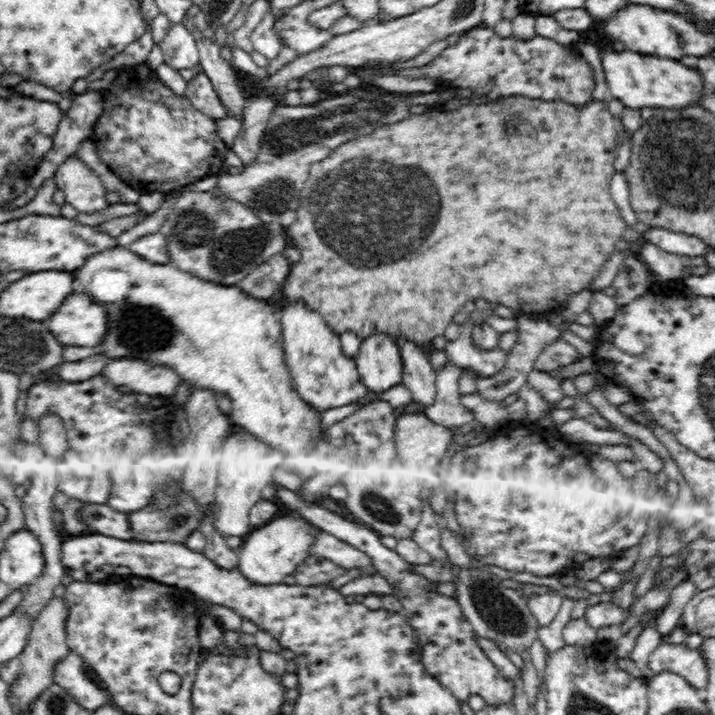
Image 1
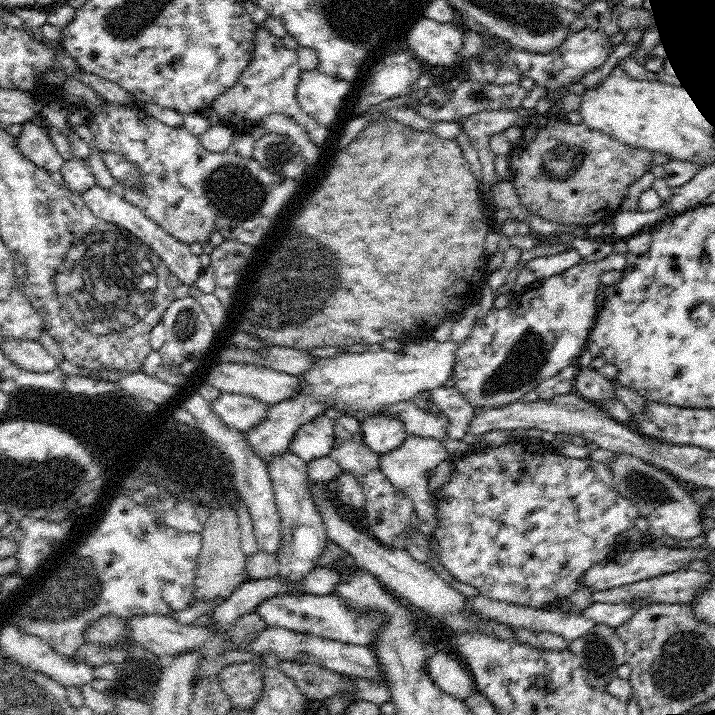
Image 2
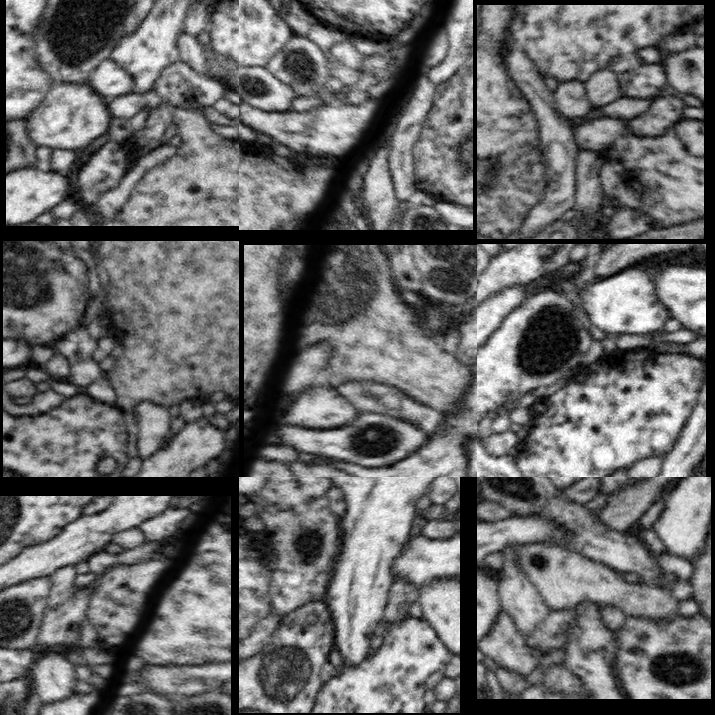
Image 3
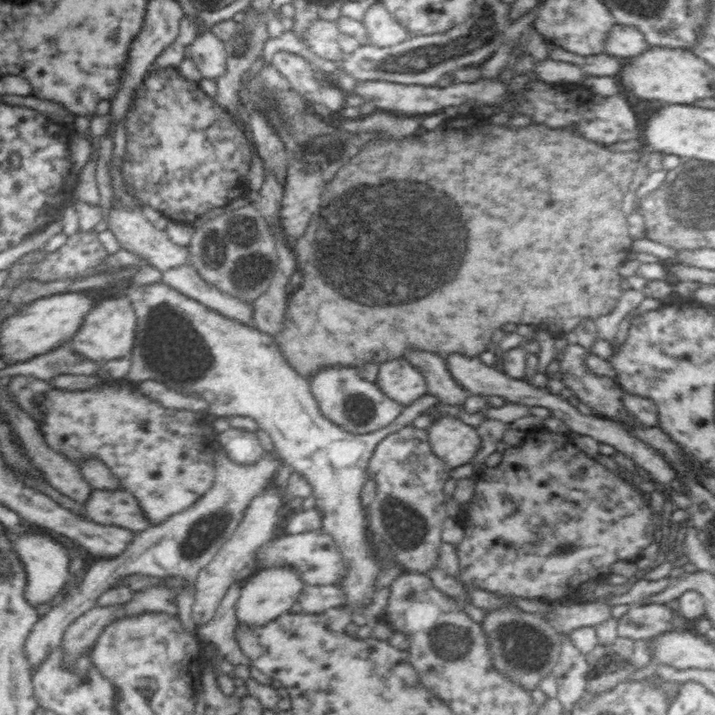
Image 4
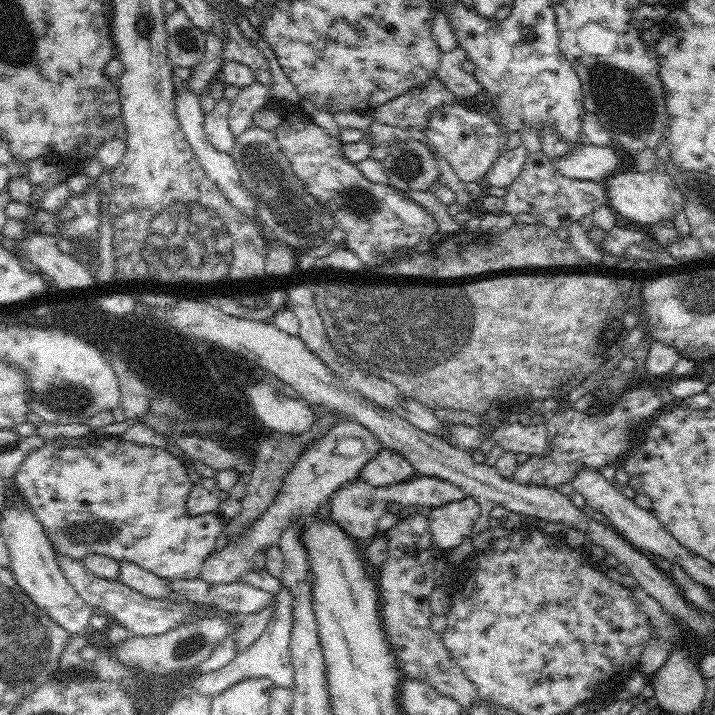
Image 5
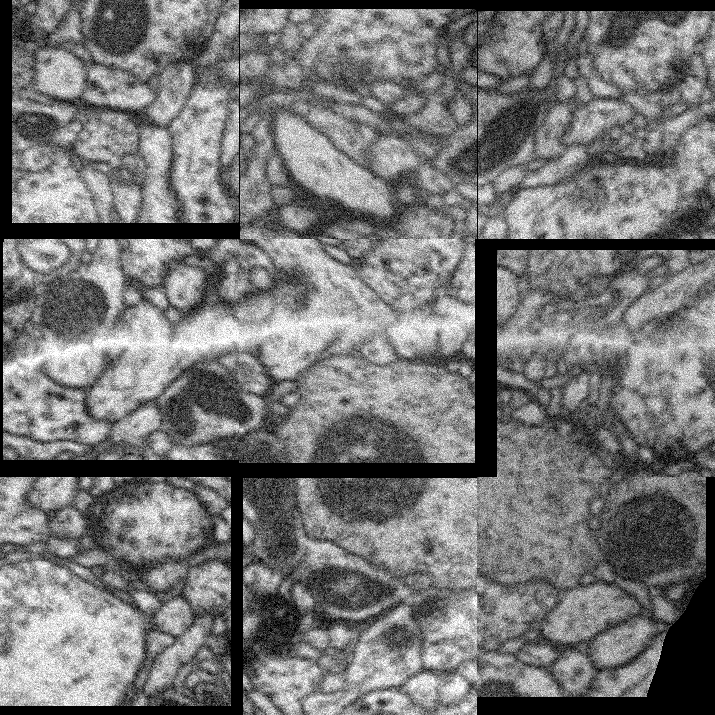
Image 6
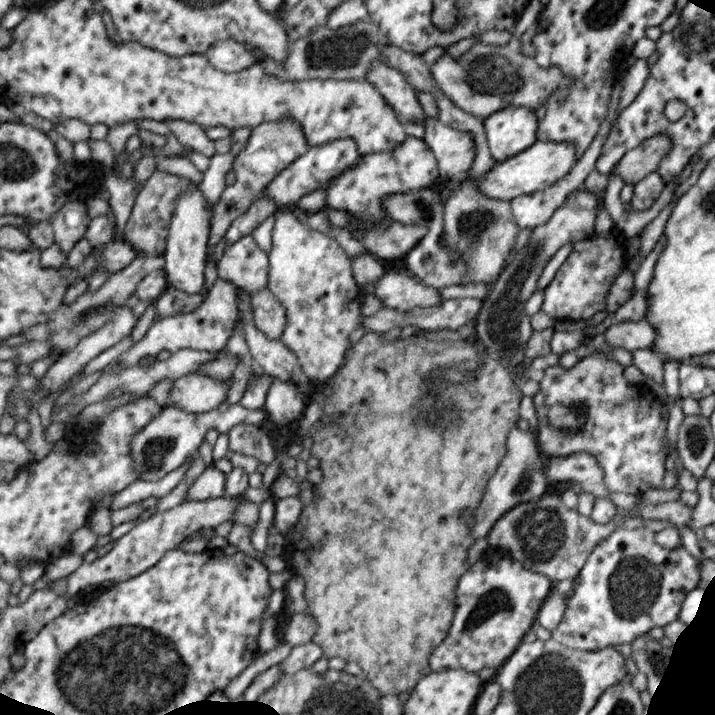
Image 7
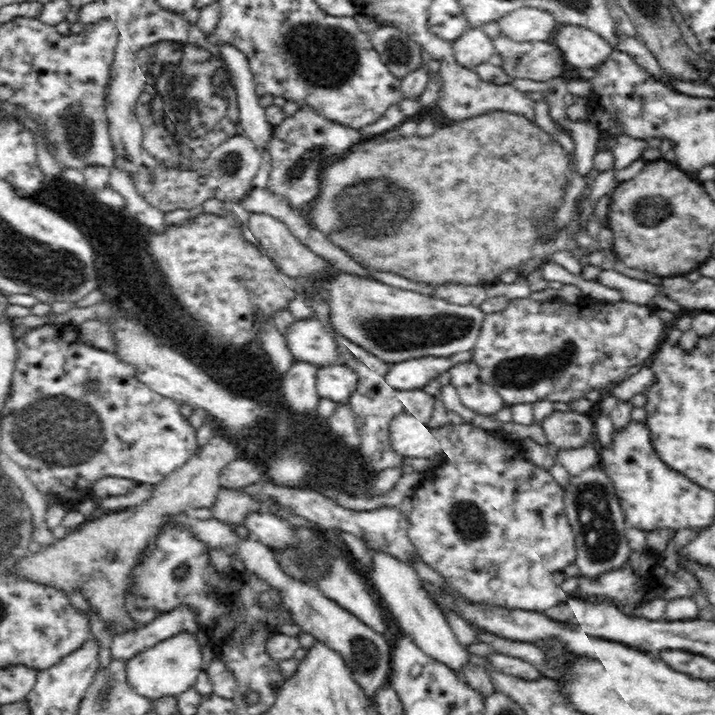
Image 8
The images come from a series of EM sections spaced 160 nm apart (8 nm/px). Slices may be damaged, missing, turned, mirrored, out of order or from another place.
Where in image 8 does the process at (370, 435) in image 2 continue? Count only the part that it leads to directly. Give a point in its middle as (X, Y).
(415, 375)

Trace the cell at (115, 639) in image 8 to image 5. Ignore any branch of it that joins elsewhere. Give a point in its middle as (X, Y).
(252, 626)

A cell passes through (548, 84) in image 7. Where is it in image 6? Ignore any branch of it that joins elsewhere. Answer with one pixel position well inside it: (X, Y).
(86, 303)

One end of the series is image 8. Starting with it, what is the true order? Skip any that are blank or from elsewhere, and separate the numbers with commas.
8, 2, 5, 3, 4, 1, 6, 7

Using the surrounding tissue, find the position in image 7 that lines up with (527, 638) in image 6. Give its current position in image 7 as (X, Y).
(478, 670)

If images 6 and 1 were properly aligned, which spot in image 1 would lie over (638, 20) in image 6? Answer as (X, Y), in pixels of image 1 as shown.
(584, 696)

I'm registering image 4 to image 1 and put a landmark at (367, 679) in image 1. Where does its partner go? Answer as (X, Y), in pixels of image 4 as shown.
(364, 707)

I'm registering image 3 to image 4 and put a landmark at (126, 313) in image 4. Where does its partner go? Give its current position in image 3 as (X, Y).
(588, 291)

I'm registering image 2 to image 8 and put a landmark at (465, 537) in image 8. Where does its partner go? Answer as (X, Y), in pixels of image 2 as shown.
(499, 541)

